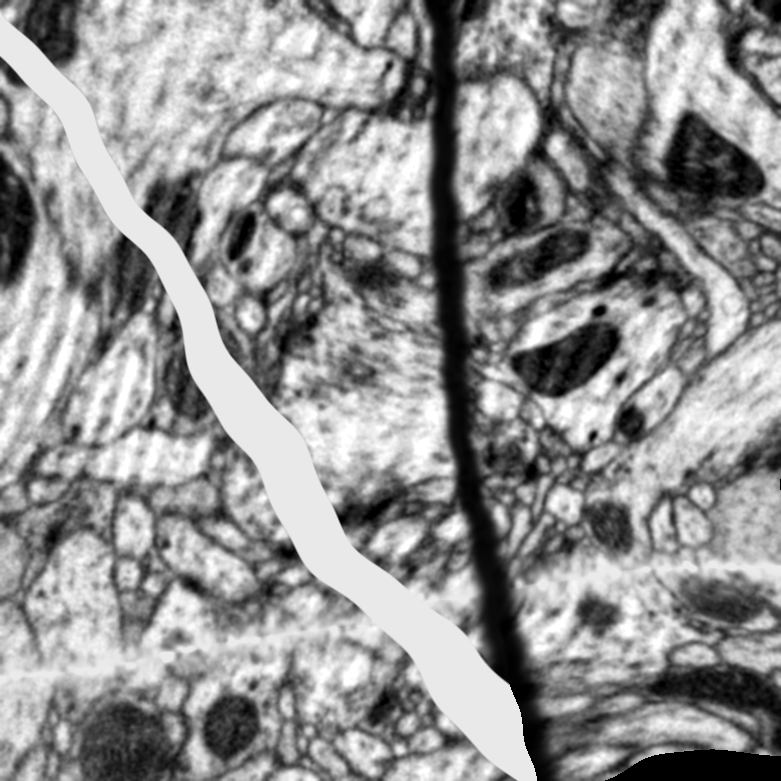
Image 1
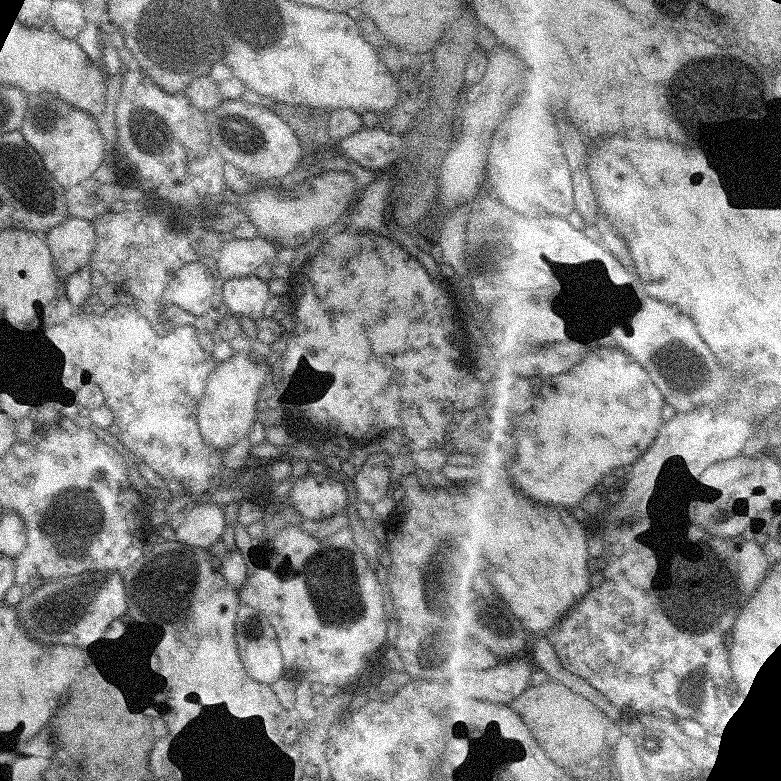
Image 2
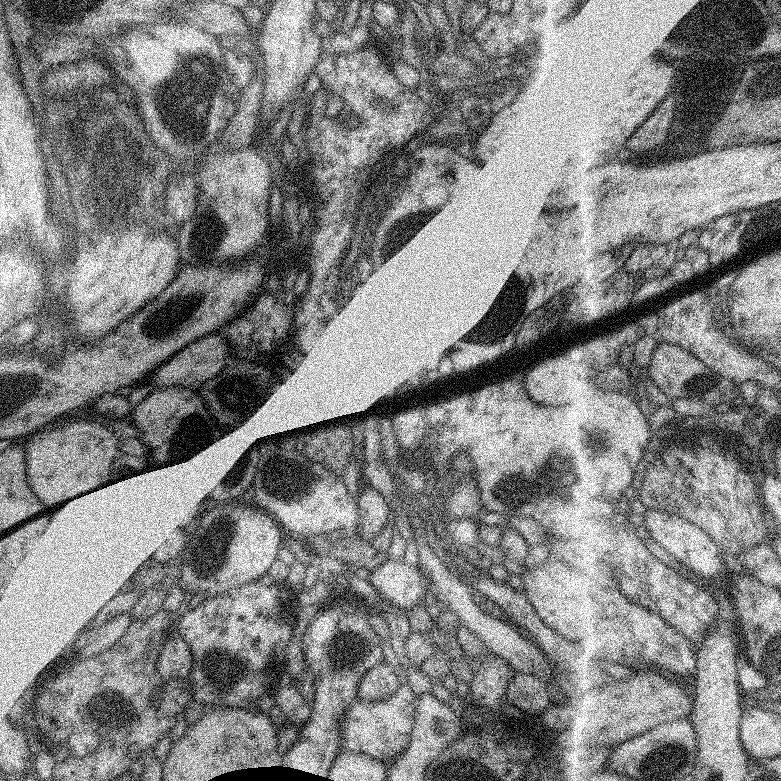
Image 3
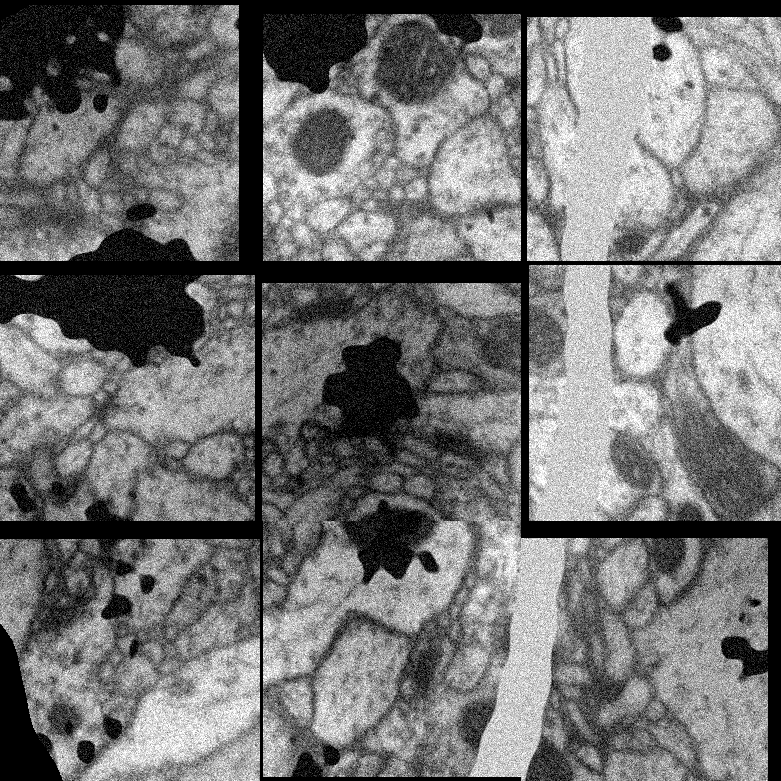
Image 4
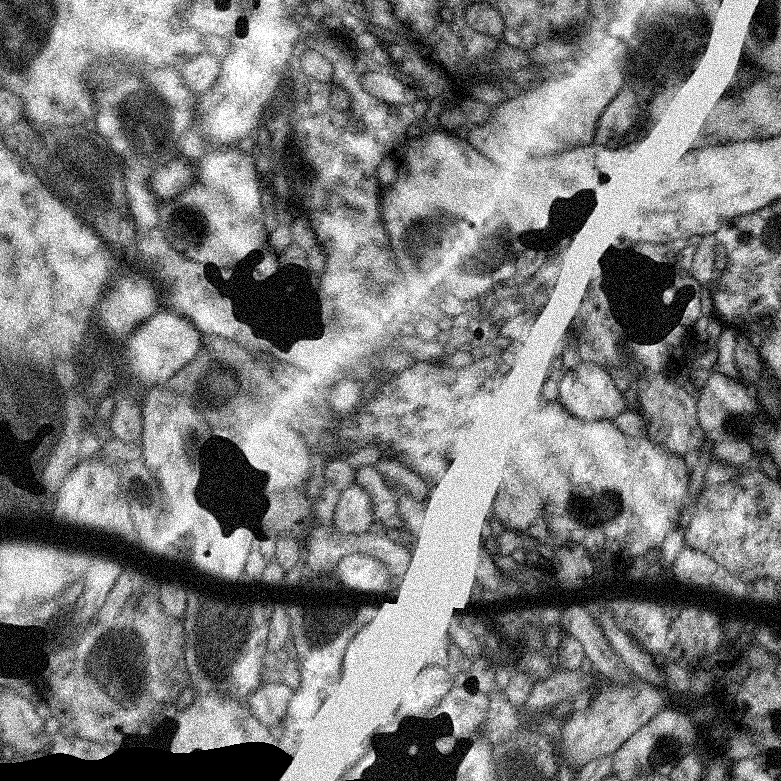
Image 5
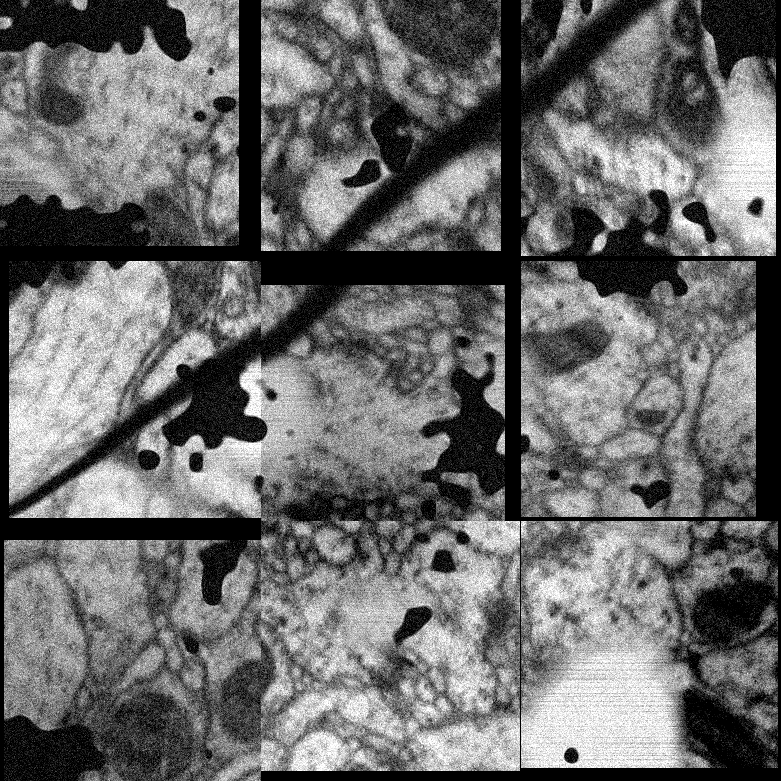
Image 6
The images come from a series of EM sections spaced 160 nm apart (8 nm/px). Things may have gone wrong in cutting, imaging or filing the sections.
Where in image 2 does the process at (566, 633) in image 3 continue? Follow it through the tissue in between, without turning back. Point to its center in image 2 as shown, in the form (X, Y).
(224, 413)

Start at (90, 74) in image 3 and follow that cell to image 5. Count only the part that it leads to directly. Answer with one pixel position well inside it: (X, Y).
(3, 107)

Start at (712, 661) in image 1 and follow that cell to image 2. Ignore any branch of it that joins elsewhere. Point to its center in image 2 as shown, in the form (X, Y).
(7, 542)

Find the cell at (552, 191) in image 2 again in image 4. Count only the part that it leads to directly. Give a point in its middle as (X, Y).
(640, 337)

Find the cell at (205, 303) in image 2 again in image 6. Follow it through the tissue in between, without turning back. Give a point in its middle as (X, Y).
(451, 593)

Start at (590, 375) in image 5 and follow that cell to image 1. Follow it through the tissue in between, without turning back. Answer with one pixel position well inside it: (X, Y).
(499, 401)

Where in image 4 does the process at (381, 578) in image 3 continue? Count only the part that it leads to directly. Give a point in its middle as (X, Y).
(323, 217)

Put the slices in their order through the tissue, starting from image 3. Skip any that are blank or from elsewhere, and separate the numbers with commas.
3, 5, 4, 6, 1, 2

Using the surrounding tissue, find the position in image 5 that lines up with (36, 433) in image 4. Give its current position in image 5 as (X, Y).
(738, 512)

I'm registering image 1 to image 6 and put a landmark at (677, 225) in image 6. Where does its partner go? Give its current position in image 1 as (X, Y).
(706, 232)

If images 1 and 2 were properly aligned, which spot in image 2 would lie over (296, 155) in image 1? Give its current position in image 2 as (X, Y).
(641, 371)

